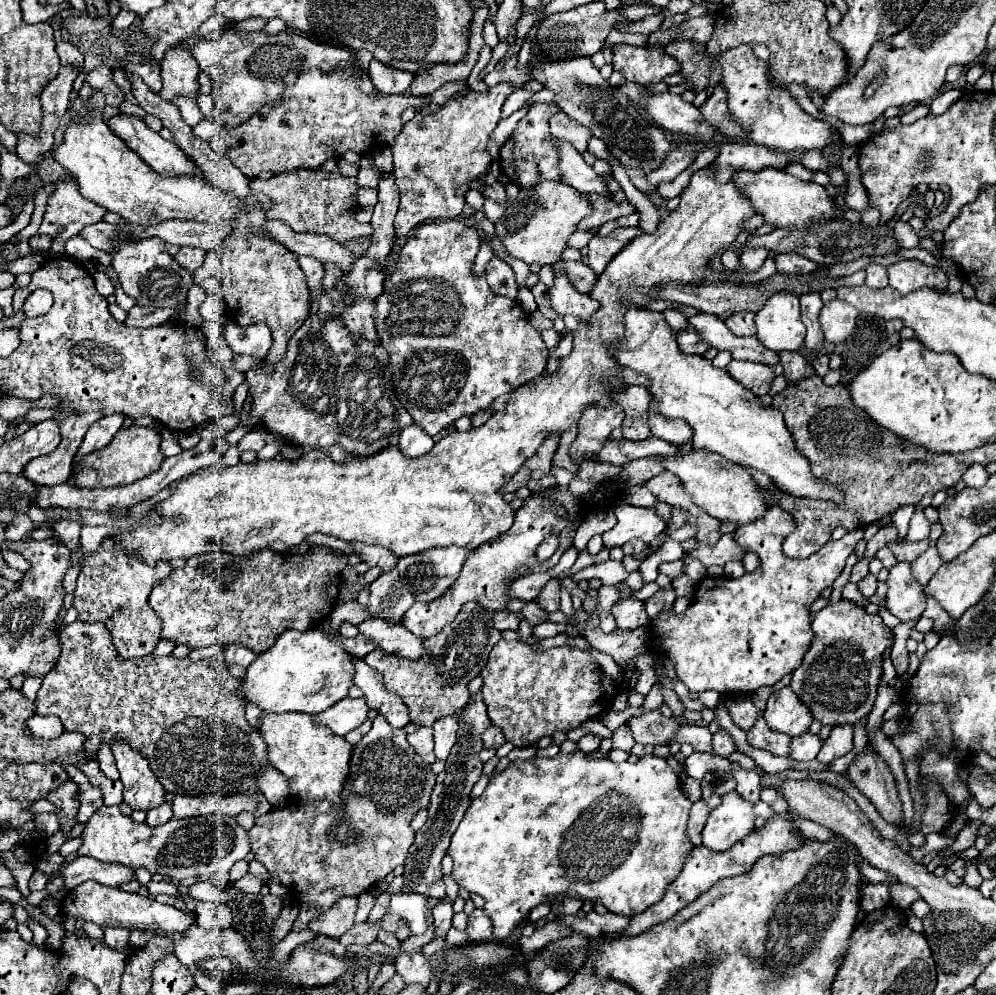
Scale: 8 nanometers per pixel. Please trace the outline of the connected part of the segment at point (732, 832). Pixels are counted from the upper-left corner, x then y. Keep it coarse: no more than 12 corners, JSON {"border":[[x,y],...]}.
{"border":[[734,791],[710,811],[704,845],[726,851],[754,831],[754,805]]}

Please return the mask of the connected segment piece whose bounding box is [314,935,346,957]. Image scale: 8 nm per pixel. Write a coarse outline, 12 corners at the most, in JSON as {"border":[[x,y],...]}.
{"border":[[316,935],[314,943],[320,949],[346,955],[346,947],[338,939]]}

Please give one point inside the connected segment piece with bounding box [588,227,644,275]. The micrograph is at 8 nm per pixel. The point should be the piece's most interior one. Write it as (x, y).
(602, 249)

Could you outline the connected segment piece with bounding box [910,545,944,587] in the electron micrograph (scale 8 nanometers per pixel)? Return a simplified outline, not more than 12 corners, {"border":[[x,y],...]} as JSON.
{"border":[[930,545],[910,563],[912,577],[922,587],[944,561]]}

